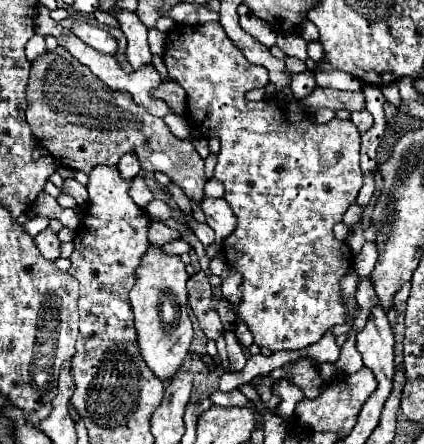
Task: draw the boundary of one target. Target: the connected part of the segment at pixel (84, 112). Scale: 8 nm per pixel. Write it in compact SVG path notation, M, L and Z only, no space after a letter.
M57 46L55 50L45 52L37 60L33 60L25 94L29 104L27 124L31 126L31 132L39 140L39 144L45 150L49 150L49 154L57 160L57 164L89 174L91 168L99 164L111 164L111 166L117 164L125 152L133 150L141 158L141 162L145 162L145 166L153 164L153 172L161 170L163 174L167 174L187 194L191 202L201 204L201 200L205 198L203 190L207 184L205 166L203 158L197 154L191 140L175 138L161 118L155 118L147 110L139 108L127 92L107 88L107 84L103 84L95 74L91 74L91 70L79 60L75 60L75 56L71 56L65 48Z

